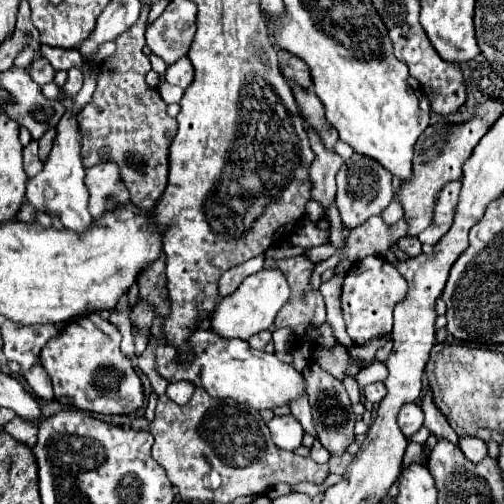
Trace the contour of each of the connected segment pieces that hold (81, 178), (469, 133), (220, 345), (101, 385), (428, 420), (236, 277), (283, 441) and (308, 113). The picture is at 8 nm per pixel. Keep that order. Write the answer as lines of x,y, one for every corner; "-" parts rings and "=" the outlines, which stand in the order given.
69,69
67,71
69,79
63,87
63,107
67,109
67,113
63,115
63,119
57,125
57,139
53,145
53,151
43,167
43,171
39,175
35,175
33,179
27,181
27,201
37,207
37,211
45,211
49,215
59,215
61,223
67,229
73,229
77,233
83,233
89,229
91,225
91,215
87,211
87,201
89,201
89,191
85,187
85,167
81,163
81,133
79,133
79,123
77,119
71,115
71,97
81,89
83,85
83,73
81,69
=
475,119
471,123
463,125
447,125
447,123
435,123
429,125
421,137
415,143
415,155
413,155
413,179
409,183
401,183
397,199
405,211
405,219
409,223
407,237
417,237
423,229
431,225
433,219
433,205
437,199
437,193
441,187
449,181
461,179
461,167
465,159
469,159
473,147
481,141
481,137
487,133
487,125
481,119
=
197,329
189,337
189,349
193,353
193,359
185,361
179,359
177,347
169,343
159,343
155,347
155,371
171,383
191,381
195,387
203,385
205,391
213,397
231,397
237,403
243,403
259,411
285,405
305,391
303,375
297,373
293,365
279,361
275,353
251,349
247,341
221,339
211,329
=
79,317
65,325
65,329
55,335
41,349
41,365
53,381
55,399
61,405
91,411
99,415
131,415
143,407
143,387
135,373
131,359
127,359
119,349
119,331
113,327
109,335
109,325
105,321
105,331
101,331
89,317
=
427,391
427,395
423,397
421,409
423,409
423,413
425,413
425,425
429,427
429,431
431,431
433,435
437,435
439,439
449,439
453,445
457,445
457,433
449,427
445,415
437,409
431,391
=
259,255
259,257
249,259
247,263
241,263
241,265
233,267
233,269
225,271
225,273
221,275
221,279
219,279
219,285
217,285
217,287
219,287
219,295
221,295
221,297
231,295
231,293
243,283
245,277
249,277
249,275
261,271
263,261
265,261
265,255
=
283,415
283,417
273,417
267,423
269,431
271,431
271,439
277,447
287,449
287,451
295,451
301,445
303,439
303,427
301,423
297,423
297,419
293,419
291,415
=
289,81
289,85
293,87
293,93
295,93
295,99
297,99
297,105
301,109
301,115
305,121
309,121
309,125
321,135
323,139
323,145
327,149
333,149
333,145
337,143
337,131
335,127
325,119
325,109
321,105
321,101
317,99
315,93
307,93
305,89
301,89
297,83

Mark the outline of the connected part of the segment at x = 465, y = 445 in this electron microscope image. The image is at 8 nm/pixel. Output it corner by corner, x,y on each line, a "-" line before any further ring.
459,437
459,449
473,463
481,461
487,455
487,445
479,437

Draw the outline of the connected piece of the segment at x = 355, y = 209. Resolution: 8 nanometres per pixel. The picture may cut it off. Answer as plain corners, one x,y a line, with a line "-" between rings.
353,153
337,173
337,207
341,213
343,223
351,229
361,223
365,223
371,215
381,215
381,211
391,203
393,199
393,187
391,187
393,175
389,171
383,171
379,163
373,163
373,159
365,159
365,155

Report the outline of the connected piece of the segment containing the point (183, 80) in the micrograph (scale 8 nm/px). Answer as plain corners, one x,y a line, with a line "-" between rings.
183,57
181,61
173,63
167,67
165,71
165,81
169,81
171,85
179,85
181,89
187,89
193,81
193,65
187,57

